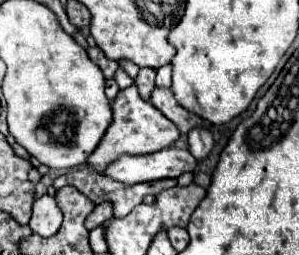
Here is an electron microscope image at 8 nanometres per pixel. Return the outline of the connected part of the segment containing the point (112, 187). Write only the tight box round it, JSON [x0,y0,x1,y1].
[55,167,177,217]

